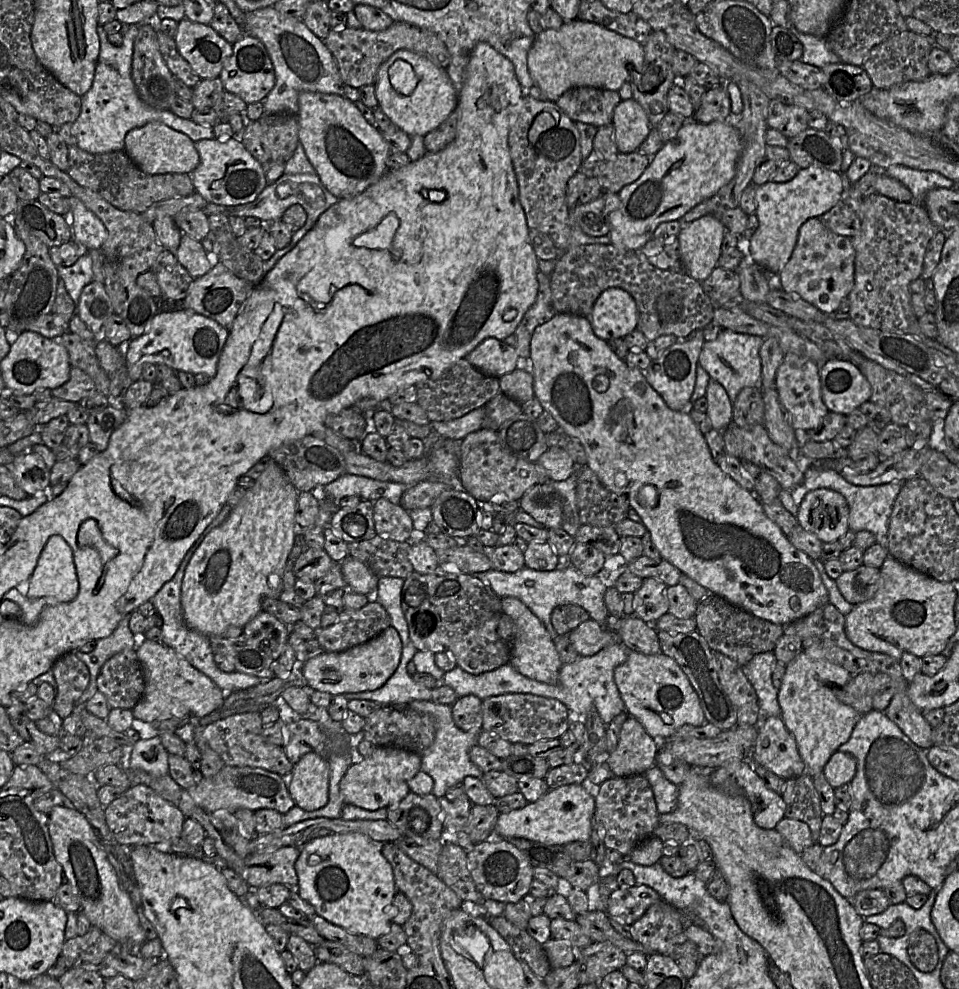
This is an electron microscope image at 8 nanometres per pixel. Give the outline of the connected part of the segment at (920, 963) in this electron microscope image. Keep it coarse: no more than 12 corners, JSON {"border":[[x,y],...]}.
{"border":[[924,929],[909,938],[908,955],[918,970],[933,971],[935,938]]}

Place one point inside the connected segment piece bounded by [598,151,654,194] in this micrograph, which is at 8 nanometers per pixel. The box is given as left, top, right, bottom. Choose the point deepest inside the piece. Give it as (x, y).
(624, 169)

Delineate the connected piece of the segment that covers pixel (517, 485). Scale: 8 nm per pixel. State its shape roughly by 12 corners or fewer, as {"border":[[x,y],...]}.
{"border":[[498,432],[461,439],[458,477],[478,501],[519,501],[548,479]]}

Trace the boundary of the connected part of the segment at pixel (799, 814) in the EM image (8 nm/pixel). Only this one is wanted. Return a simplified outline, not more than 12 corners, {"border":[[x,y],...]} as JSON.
{"border":[[812,777],[786,779],[785,817],[818,843],[824,814]]}

